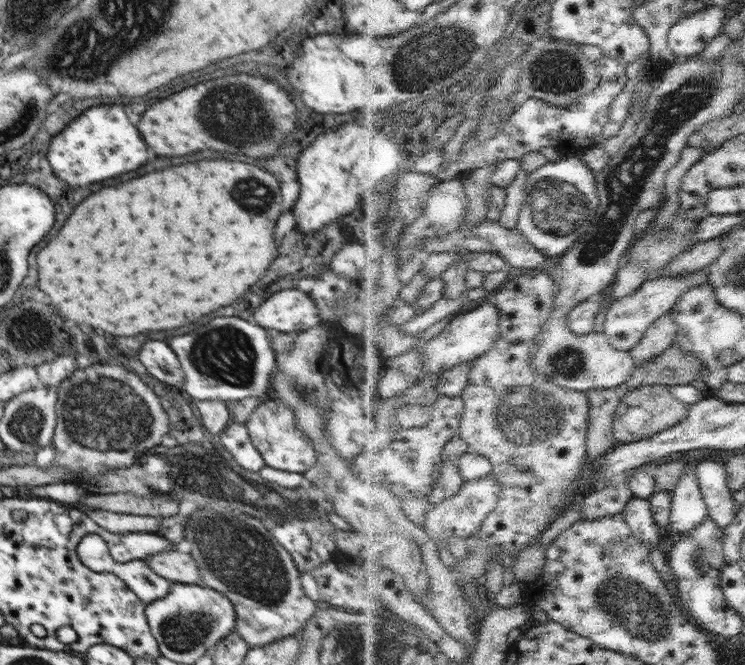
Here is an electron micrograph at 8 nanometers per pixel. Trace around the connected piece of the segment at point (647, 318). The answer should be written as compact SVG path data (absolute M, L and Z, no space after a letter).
M709 268L686 276L658 276L648 278L636 291L622 298L610 296L610 307L604 323L604 332L611 343L622 350L631 351L638 346L648 329L659 318L671 312L690 287L710 282Z

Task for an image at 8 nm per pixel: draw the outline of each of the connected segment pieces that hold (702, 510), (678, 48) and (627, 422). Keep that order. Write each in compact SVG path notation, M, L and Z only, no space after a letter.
M700 464L688 465L686 475L682 477L678 489L674 491L670 529L674 534L679 535L698 529L706 523L711 514L700 487L698 466Z
M708 6L707 9L696 12L694 15L683 16L672 27L669 42L680 61L702 55L709 48L710 44L714 42L714 39L723 34L723 28L729 19L724 9L718 8L718 6Z
M644 384L622 394L621 405L616 414L615 431L620 444L639 442L680 424L690 413L691 405L678 400L672 394L670 385Z

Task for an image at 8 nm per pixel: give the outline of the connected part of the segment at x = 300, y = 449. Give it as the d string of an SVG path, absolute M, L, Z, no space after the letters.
M270 396L264 398L264 402L251 412L249 420L244 425L248 429L252 445L262 456L265 466L304 474L316 464L318 454L312 446L312 439L299 427L297 416L286 403Z

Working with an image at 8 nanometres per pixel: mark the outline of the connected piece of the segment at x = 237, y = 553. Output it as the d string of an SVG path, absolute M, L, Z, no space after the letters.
M197 508L186 522L184 540L191 544L190 554L198 563L205 586L220 592L232 603L236 615L234 631L248 643L249 648L298 634L322 606L304 593L301 572L290 553L272 536L269 525L260 519L218 508Z

